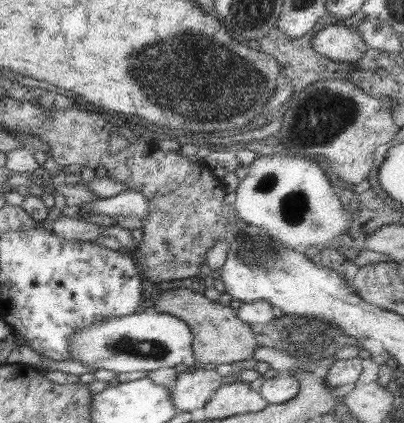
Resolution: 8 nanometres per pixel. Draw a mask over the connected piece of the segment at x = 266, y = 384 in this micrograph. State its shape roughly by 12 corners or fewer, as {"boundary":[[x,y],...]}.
{"boundary":[[269,365],[253,367],[263,379],[259,396],[268,404],[293,399],[299,383],[292,376],[271,373]]}

